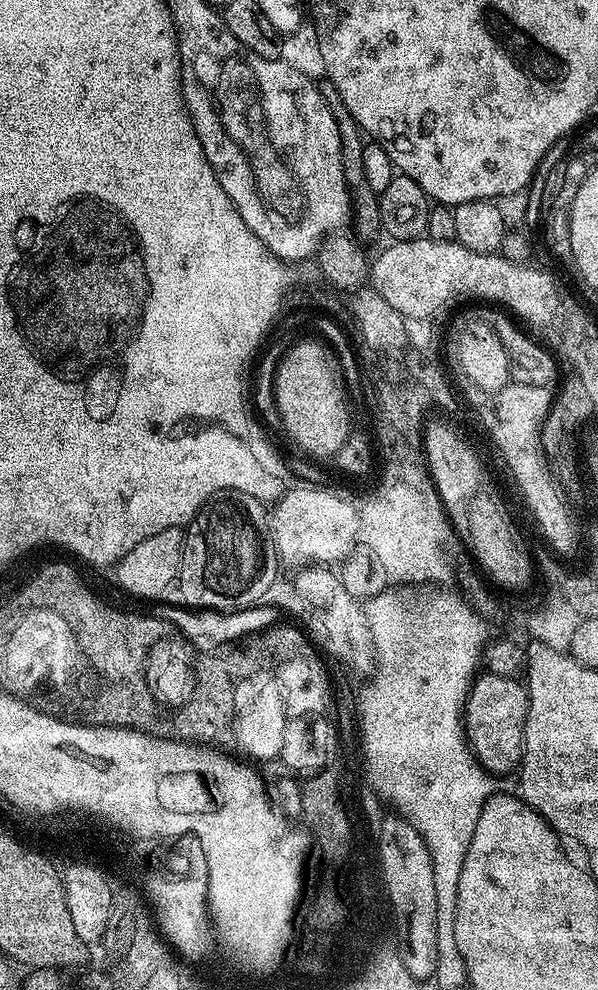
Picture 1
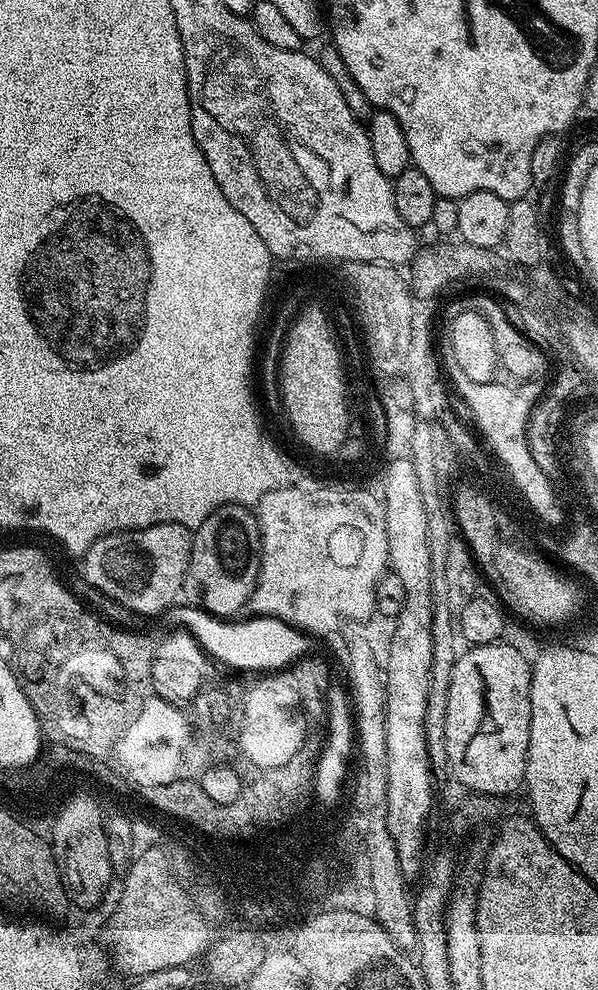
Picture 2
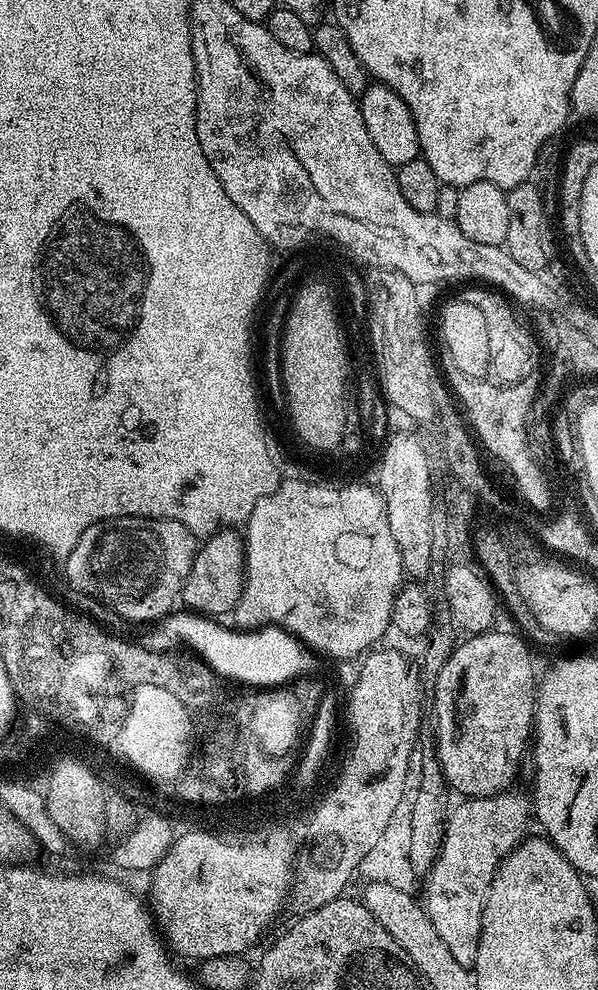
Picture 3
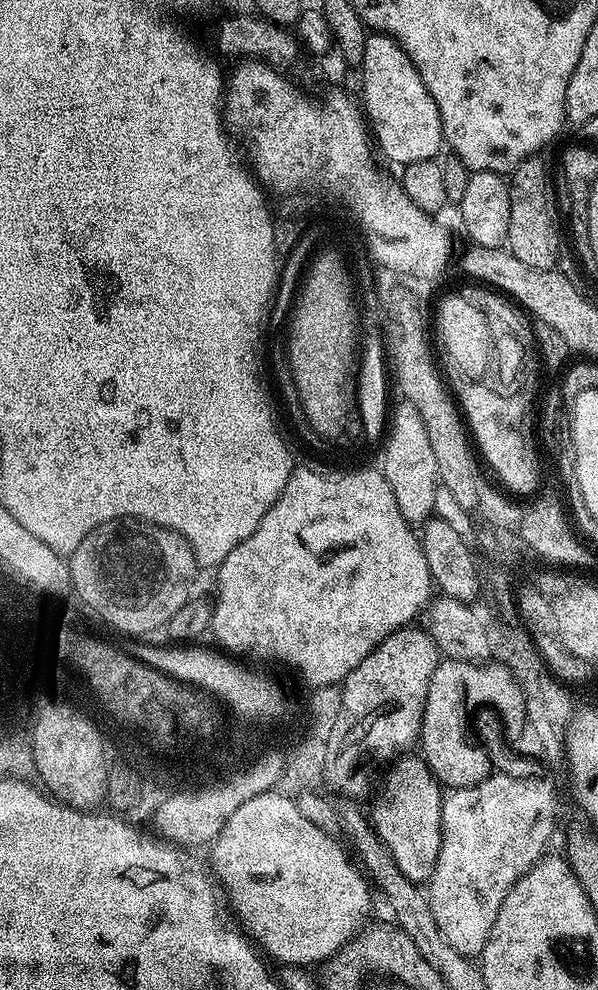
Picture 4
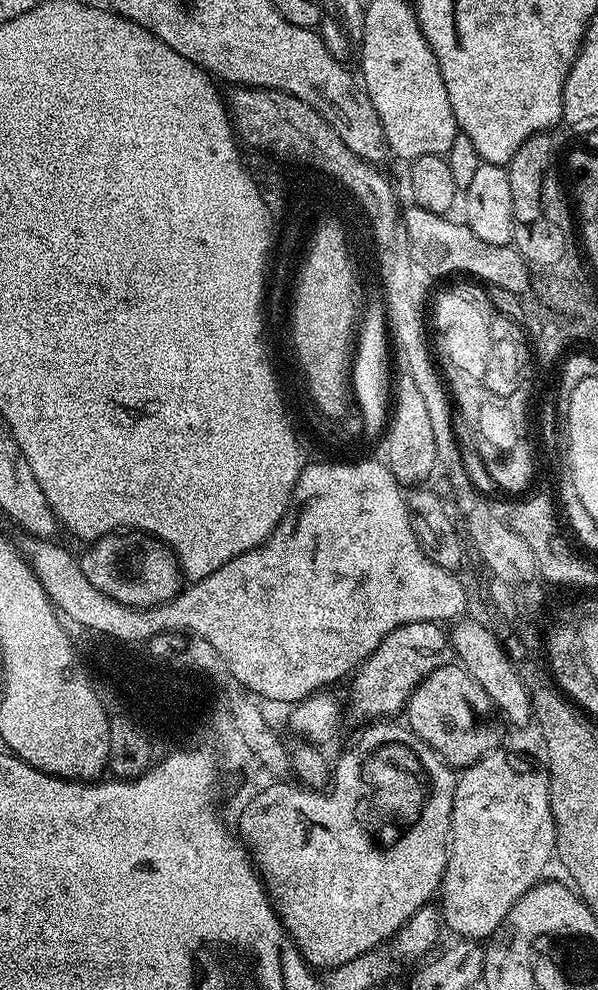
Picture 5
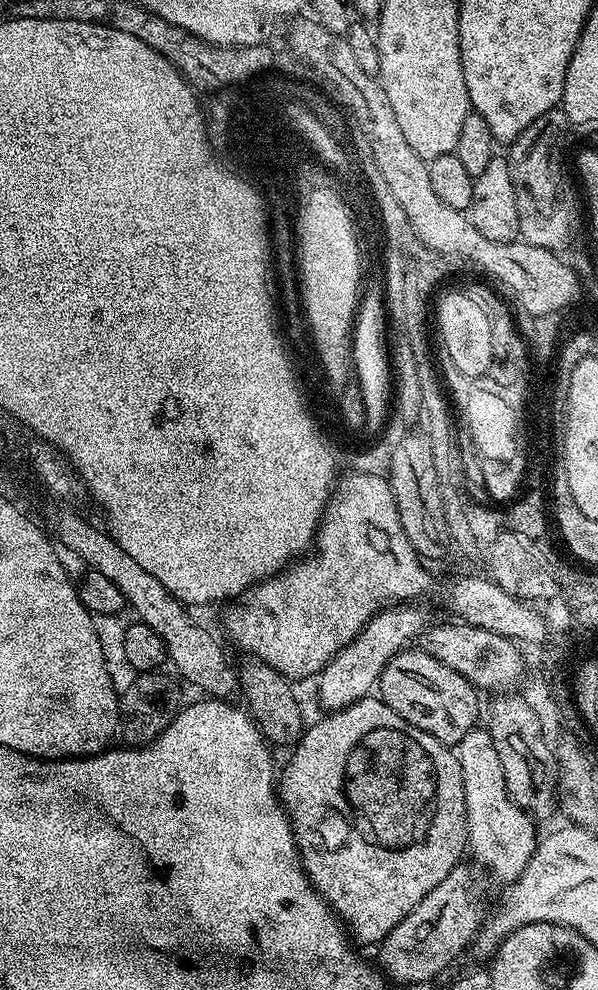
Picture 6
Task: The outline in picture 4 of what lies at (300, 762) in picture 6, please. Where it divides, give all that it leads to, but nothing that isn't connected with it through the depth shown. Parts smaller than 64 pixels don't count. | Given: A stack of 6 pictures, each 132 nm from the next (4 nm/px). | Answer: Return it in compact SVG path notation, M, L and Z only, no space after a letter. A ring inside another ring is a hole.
M416 754L405 755L399 759L392 767L392 773L388 776L388 781L384 784L384 789L380 792L380 801L370 810L370 820L375 827L375 832L380 836L388 847L391 848L393 857L396 860L400 871L411 873L411 868L420 868L431 865L440 849L440 823L442 822L442 788L432 771L428 769L428 764L423 758ZM279 791L266 792L252 797L251 803L239 806L238 810L235 810L234 814L230 815L230 820L226 822L226 826L222 827L221 832L212 841L210 857L214 860L214 874L216 875L219 887L222 889L223 895L224 892L228 895L228 900L232 903L232 912L236 915L237 922L241 924L239 927L242 929L243 935L265 957L273 956L277 960L276 964L280 966L305 966L304 964L316 964L315 966L320 966L333 953L337 952L341 945L348 943L352 936L355 935L358 928L356 919L359 918L360 911L368 904L368 888L370 890L370 884L363 875L360 877L355 872L343 850L335 844L334 841L336 840L331 835L324 833L318 826L314 826L313 822L307 819L301 813L297 801L292 796L290 798L284 795Z

